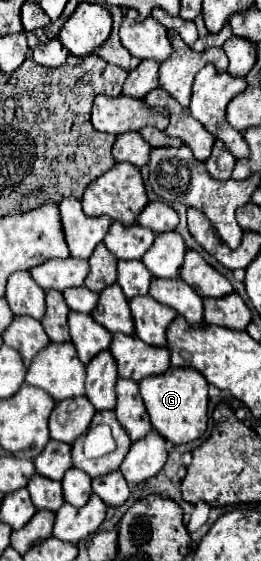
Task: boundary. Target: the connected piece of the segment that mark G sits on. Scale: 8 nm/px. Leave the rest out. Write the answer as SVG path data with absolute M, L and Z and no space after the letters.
M170 368L164 376L148 376L140 382L140 394L152 426L172 444L188 444L208 428L208 382L192 368Z

